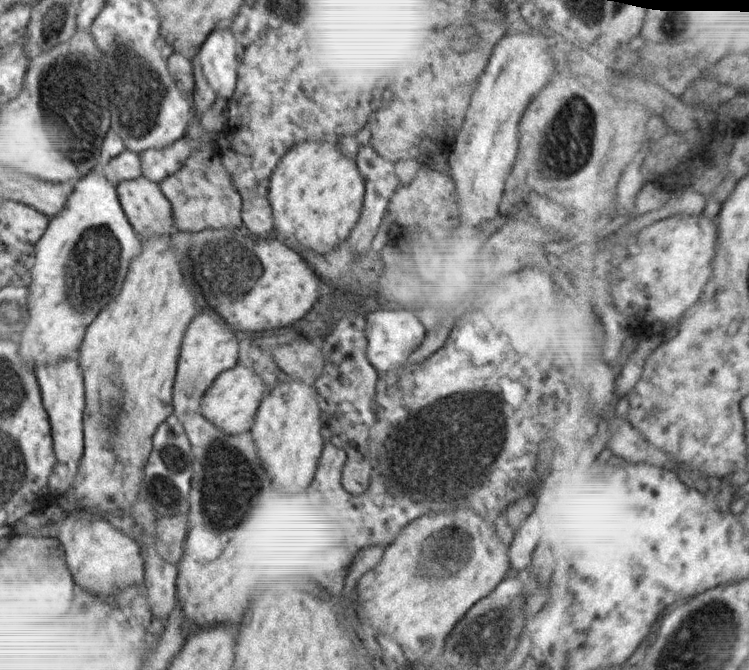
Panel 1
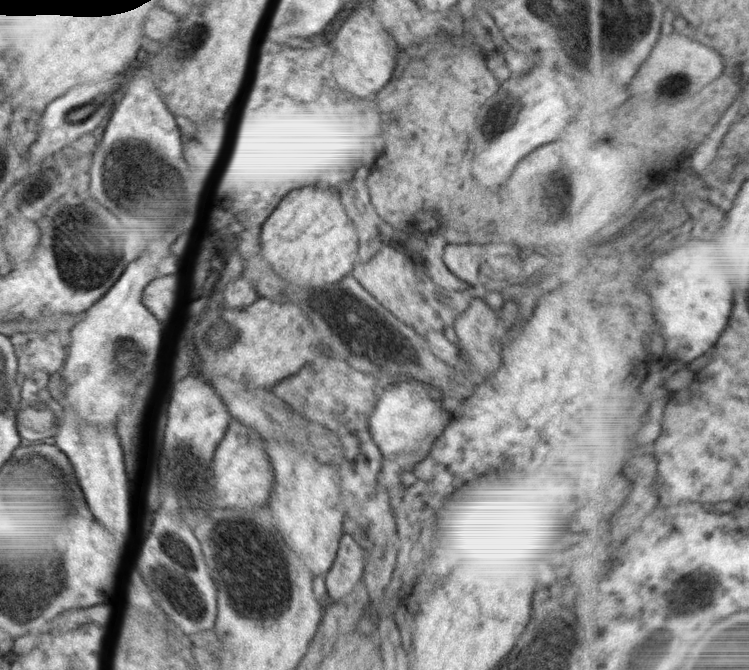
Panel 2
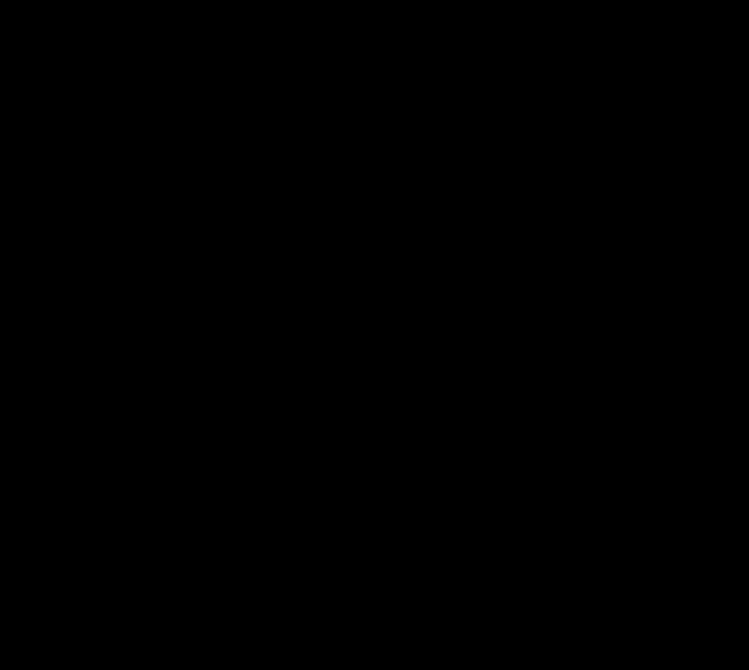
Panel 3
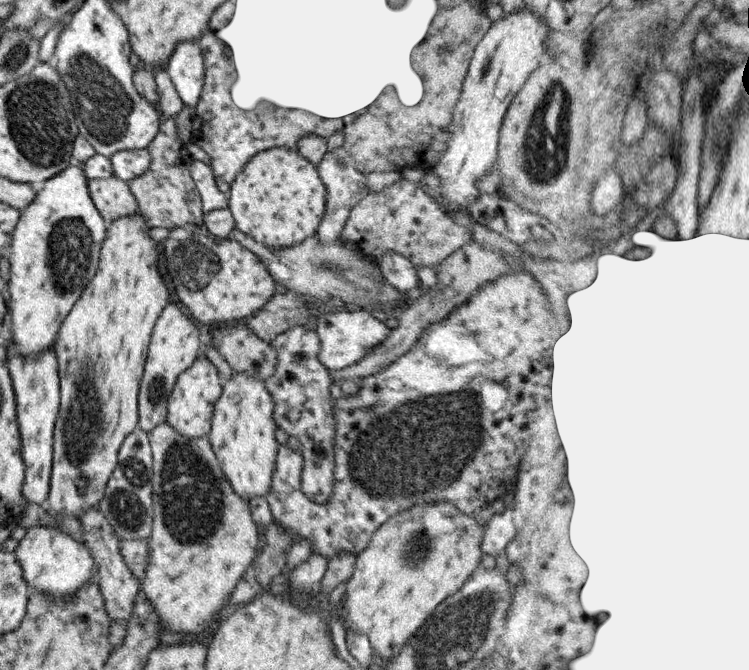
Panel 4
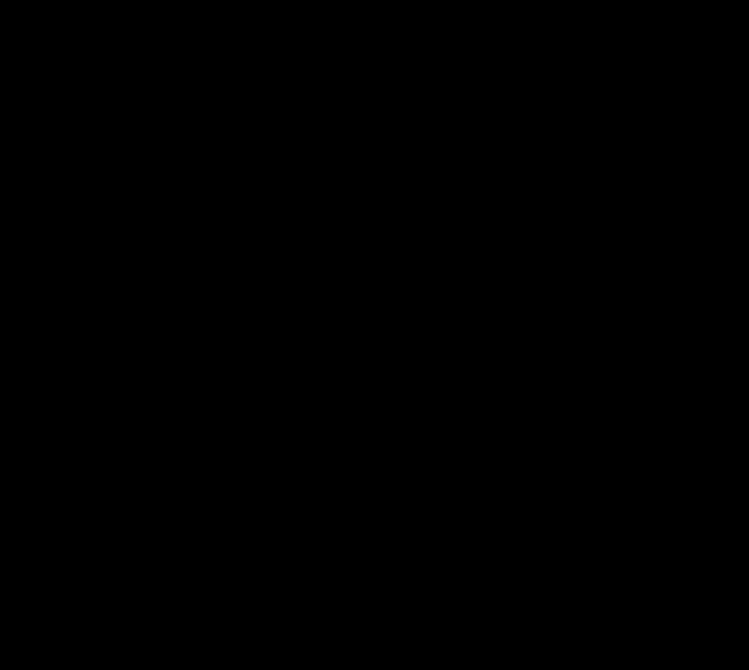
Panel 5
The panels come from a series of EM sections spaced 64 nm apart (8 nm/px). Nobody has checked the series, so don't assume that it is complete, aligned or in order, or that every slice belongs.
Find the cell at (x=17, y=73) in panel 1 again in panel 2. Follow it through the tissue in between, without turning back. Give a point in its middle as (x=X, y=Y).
(x=23, y=236)

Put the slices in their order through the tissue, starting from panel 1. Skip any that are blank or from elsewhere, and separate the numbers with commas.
1, 4, 2

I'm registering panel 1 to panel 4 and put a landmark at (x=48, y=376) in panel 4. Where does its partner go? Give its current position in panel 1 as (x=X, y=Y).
(x=72, y=370)

